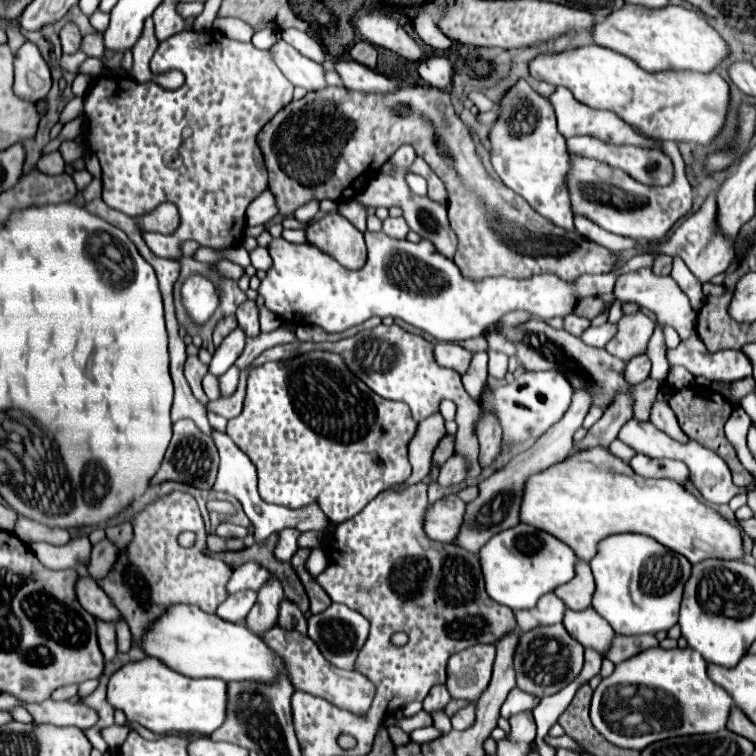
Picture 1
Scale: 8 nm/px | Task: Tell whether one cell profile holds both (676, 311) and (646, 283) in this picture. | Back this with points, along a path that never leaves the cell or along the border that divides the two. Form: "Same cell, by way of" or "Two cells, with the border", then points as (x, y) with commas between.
Same cell, by way of (664, 296)

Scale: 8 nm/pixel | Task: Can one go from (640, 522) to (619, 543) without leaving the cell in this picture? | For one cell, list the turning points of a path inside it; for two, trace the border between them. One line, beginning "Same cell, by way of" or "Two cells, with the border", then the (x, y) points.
Two cells, with the border (589, 563), (598, 553), (598, 546), (604, 538), (614, 534), (638, 533), (650, 536), (650, 538), (654, 538), (662, 546), (682, 554), (693, 565)

